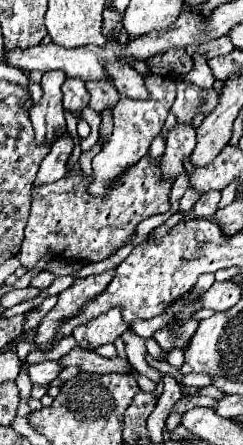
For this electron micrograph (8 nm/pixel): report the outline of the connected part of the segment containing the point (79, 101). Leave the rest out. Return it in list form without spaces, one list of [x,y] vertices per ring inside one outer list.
[[[68,77],[62,85],[62,93],[64,93],[64,109],[66,111],[74,111],[80,113],[86,105],[88,105],[88,91],[84,87],[84,81],[78,77]]]

